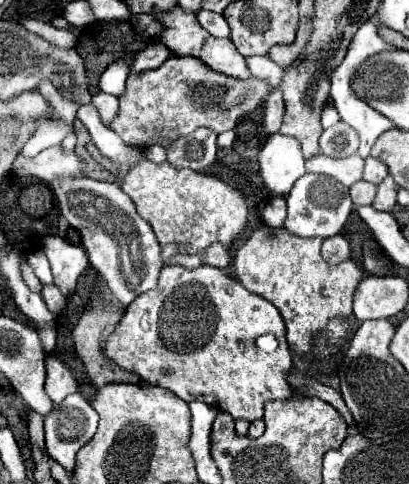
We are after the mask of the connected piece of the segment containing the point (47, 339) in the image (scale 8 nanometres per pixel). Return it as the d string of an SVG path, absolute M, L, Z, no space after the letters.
M44 326L44 328L38 328L38 334L42 338L42 344L44 344L44 350L50 352L56 344L56 330L52 326Z

